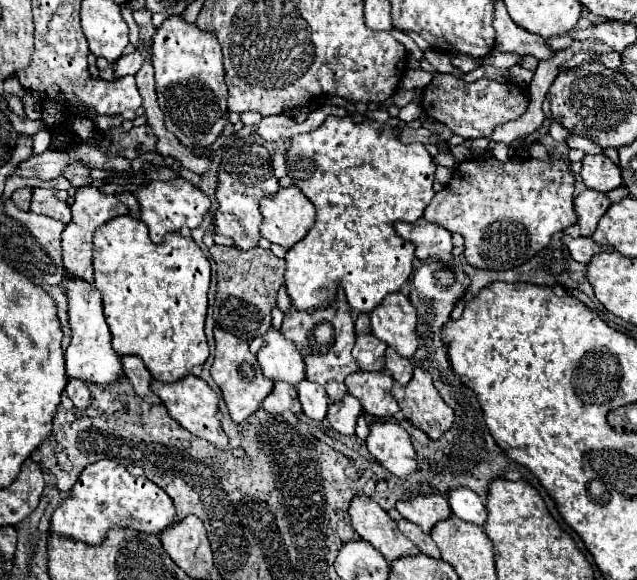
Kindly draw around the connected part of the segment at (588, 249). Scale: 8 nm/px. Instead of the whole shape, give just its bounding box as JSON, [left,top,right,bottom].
[561,236,603,264]

